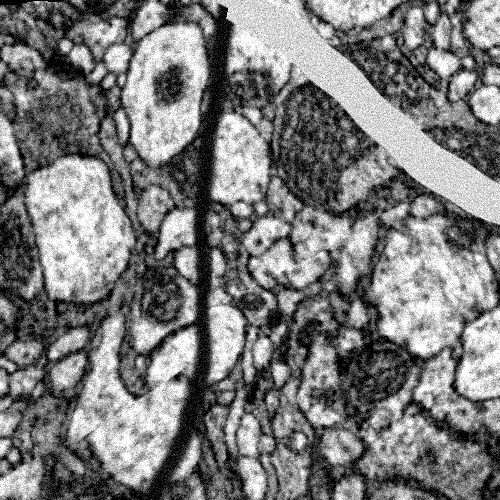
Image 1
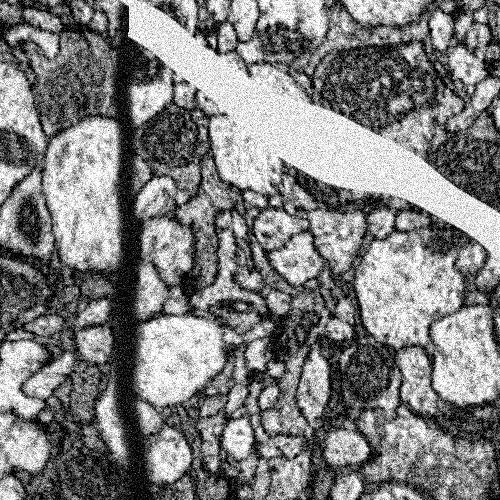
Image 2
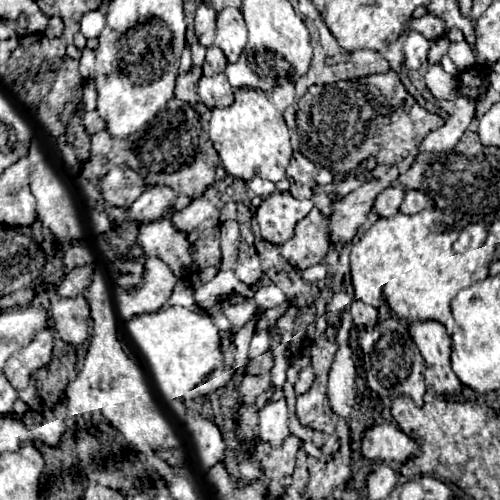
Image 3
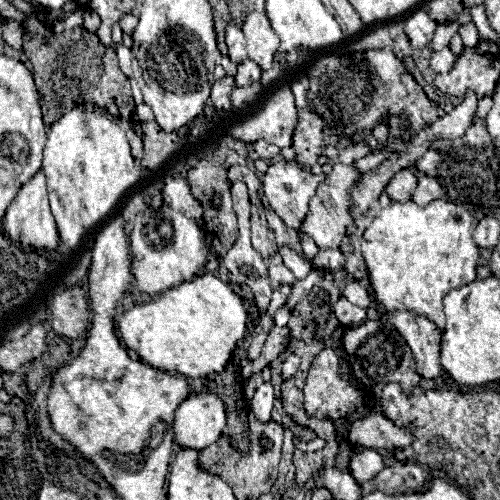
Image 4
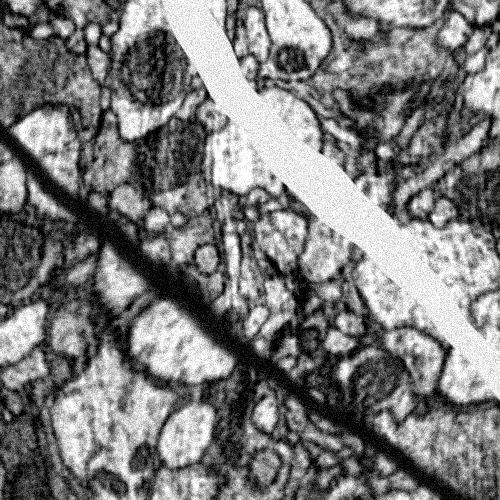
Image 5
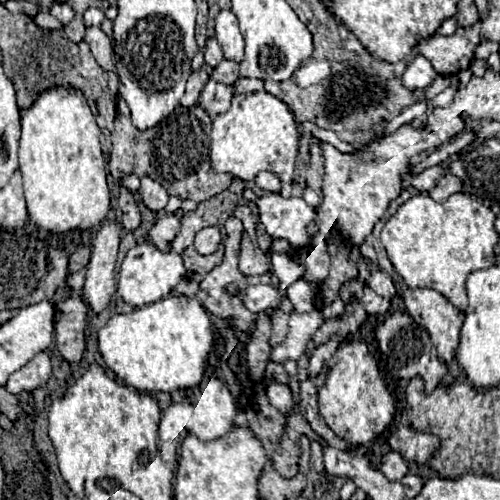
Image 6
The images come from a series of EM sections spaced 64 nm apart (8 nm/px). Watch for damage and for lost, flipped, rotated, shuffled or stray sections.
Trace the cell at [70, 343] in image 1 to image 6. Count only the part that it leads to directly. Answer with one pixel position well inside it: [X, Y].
[77, 282]

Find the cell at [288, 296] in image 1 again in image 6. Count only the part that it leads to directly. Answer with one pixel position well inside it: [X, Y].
[261, 296]

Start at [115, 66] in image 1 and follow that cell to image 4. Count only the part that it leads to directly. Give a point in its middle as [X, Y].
[127, 24]

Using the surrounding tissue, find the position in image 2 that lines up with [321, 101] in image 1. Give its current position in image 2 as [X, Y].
[365, 64]

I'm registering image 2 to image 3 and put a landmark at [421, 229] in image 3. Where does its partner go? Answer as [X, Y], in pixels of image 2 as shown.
[420, 246]

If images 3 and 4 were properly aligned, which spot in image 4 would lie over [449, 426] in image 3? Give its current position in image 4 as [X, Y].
[434, 415]

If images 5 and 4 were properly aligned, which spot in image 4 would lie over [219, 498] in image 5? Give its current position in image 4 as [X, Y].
[234, 473]

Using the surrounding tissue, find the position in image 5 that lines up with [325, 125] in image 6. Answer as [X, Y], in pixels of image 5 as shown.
[352, 117]

